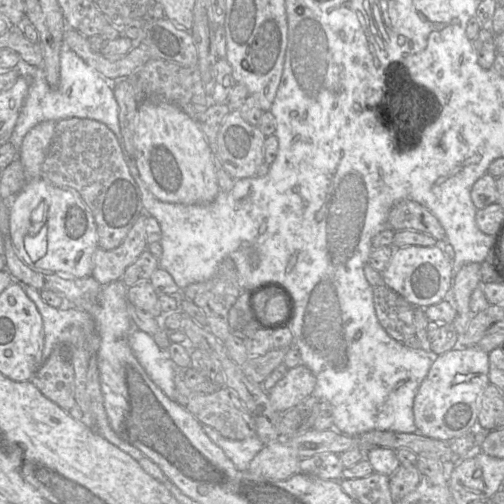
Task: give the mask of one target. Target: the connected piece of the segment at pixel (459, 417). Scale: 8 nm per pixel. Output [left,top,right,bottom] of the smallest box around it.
[413,346,490,441]

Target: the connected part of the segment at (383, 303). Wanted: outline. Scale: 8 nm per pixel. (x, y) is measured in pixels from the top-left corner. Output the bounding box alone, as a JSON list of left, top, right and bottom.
[373,285,415,341]

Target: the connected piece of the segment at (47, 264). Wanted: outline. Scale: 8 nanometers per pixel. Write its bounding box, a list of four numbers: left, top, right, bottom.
[3,178,98,278]

